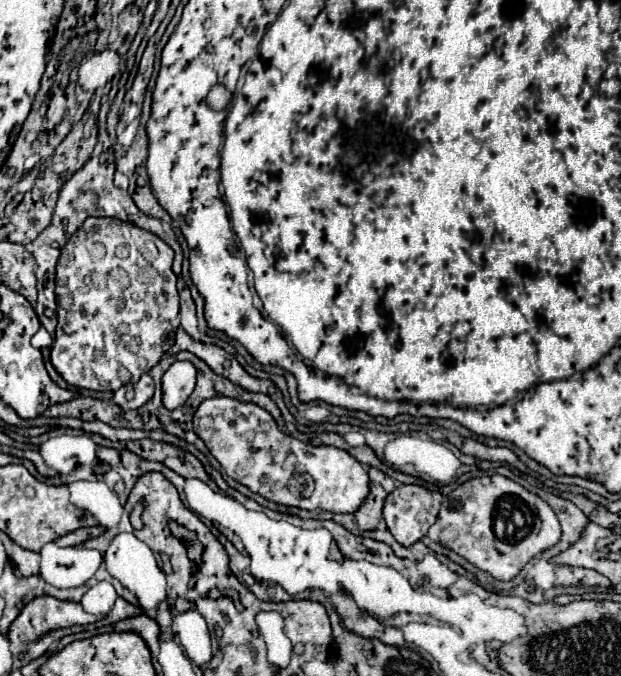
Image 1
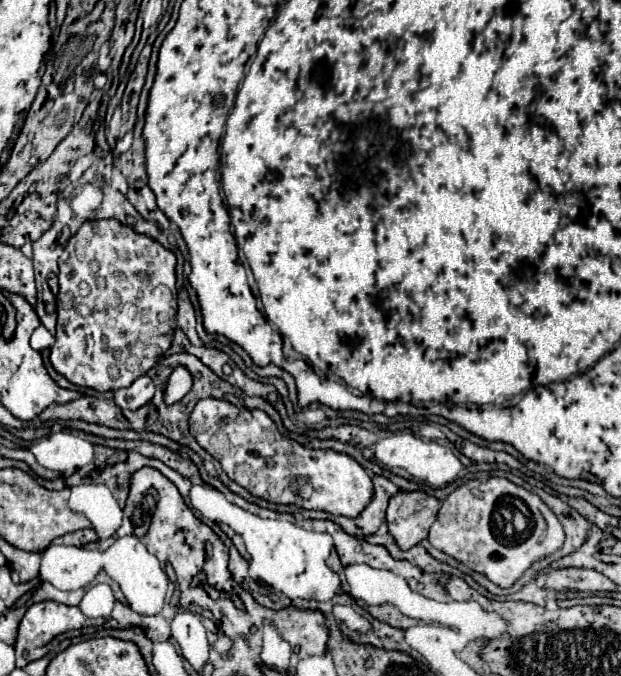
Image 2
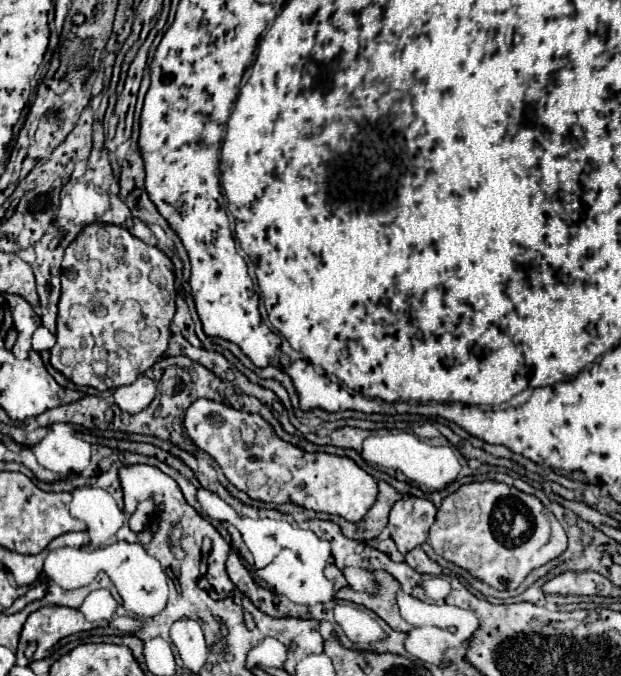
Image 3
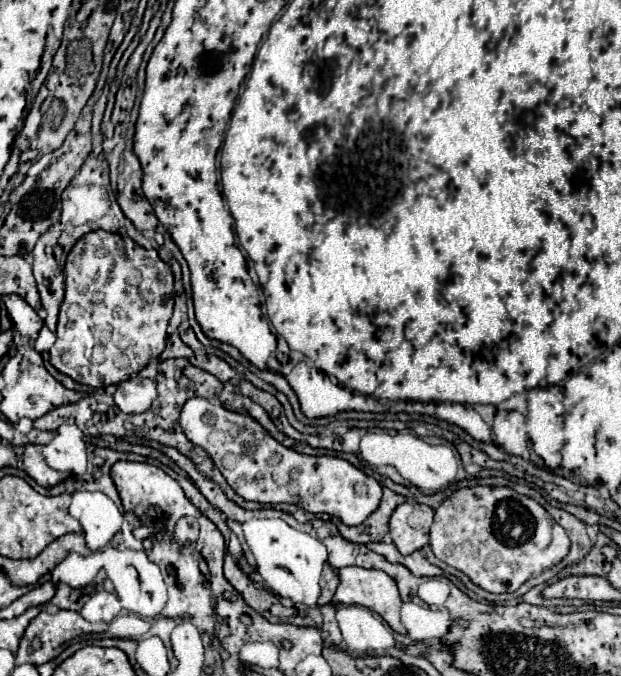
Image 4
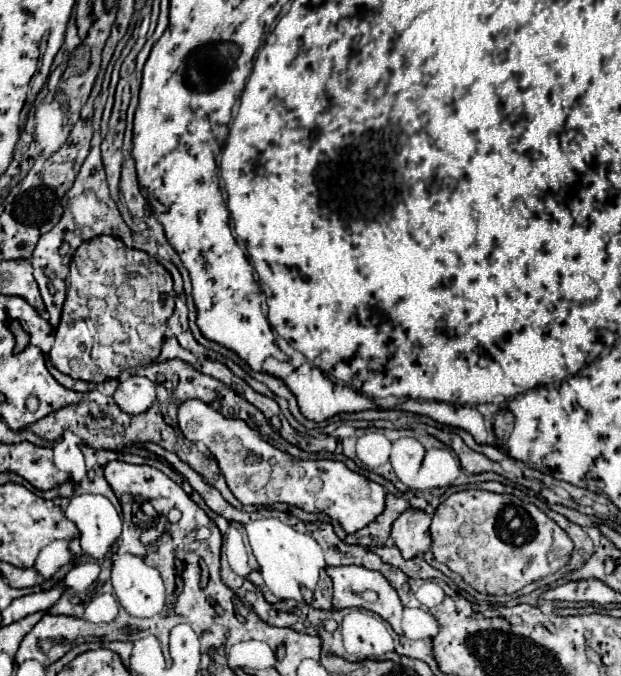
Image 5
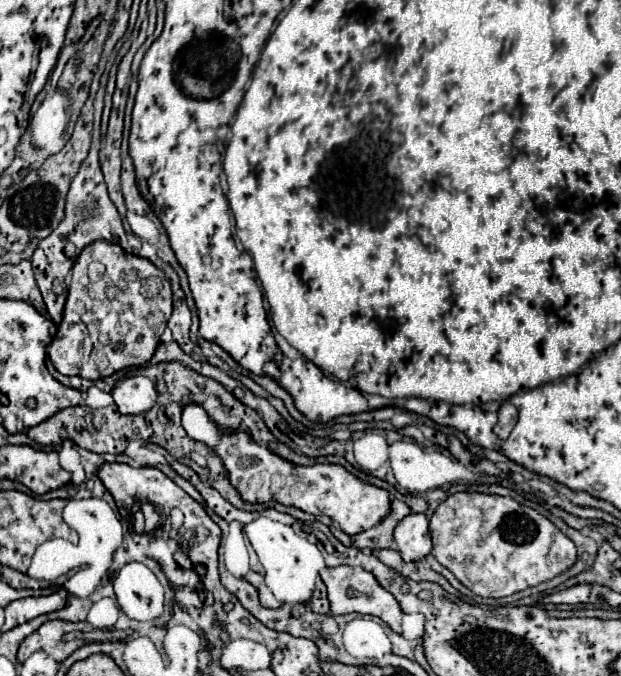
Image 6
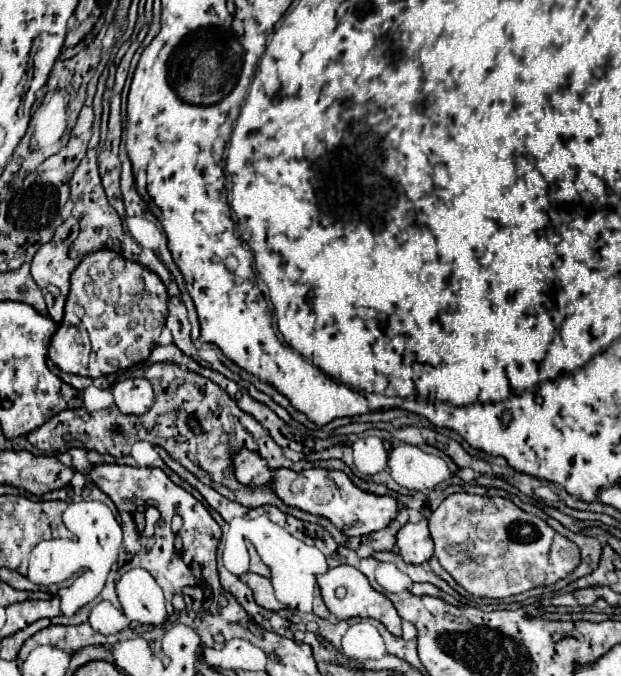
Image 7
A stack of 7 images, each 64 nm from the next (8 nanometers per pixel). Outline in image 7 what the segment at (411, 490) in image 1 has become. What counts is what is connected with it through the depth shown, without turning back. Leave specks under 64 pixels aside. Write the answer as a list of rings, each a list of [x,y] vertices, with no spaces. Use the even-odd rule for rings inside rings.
[[[420,520],[418,524],[408,522],[398,532],[398,548],[400,548],[400,556],[408,564],[428,562],[434,554],[434,544],[428,532],[428,522],[426,520]]]

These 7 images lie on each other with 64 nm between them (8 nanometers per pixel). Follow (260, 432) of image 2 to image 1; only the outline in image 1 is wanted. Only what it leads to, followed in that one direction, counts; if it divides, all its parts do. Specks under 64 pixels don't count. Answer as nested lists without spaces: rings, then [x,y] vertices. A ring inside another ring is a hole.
[[[226,396],[208,398],[196,408],[192,424],[226,474],[270,502],[304,510],[320,508],[354,514],[370,492],[368,472],[348,452],[334,446],[304,444],[282,434],[274,418],[256,404],[244,404]]]

